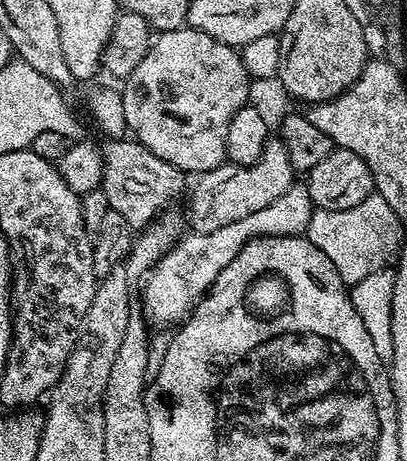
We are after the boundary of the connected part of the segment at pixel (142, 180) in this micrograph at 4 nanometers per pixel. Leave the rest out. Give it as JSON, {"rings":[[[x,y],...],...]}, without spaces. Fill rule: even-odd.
{"rings":[[[111,139],[102,146],[105,199],[113,211],[125,218],[132,230],[142,231],[163,212],[174,206],[183,193],[183,170],[165,163],[134,139]]]}

